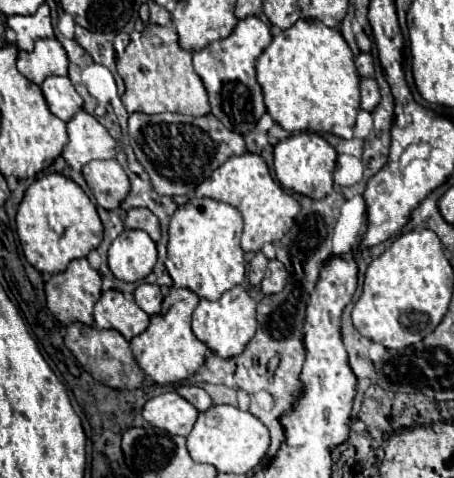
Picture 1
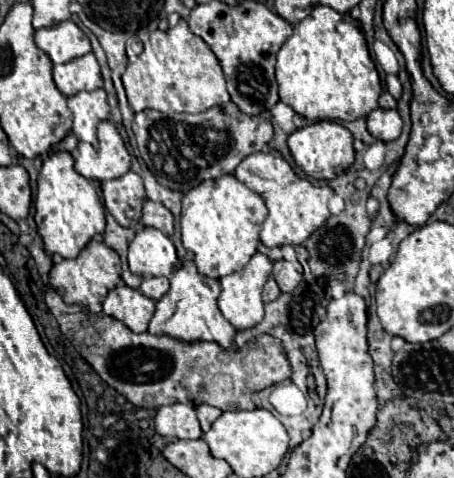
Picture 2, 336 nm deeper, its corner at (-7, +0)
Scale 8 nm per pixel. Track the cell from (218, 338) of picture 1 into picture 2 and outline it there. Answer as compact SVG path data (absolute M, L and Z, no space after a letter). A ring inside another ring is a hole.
M256 253L242 271L226 275L226 277L220 279L220 289L222 291L220 291L220 297L218 297L218 307L220 307L220 311L224 315L224 319L230 321L230 325L236 331L252 329L254 325L258 325L264 319L262 287L264 287L266 279L270 277L270 271L272 271L272 261L266 255Z

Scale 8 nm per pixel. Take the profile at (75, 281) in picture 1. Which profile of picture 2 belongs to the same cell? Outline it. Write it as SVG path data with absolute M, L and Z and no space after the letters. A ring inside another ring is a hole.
M90 241L88 247L84 247L84 251L80 251L76 259L62 259L50 271L50 287L60 293L64 303L82 305L90 313L102 311L102 301L106 299L108 291L116 287L118 281L120 281L120 257L110 247L98 241Z

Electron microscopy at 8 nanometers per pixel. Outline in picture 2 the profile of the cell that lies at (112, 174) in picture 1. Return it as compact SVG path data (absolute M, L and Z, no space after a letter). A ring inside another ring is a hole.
M128 171L118 179L102 181L102 197L106 209L114 215L120 225L136 227L146 197L142 179L136 173Z

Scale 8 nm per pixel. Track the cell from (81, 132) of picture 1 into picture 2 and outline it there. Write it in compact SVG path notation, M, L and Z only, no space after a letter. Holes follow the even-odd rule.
M100 121L98 141L94 145L78 143L72 157L76 171L86 179L116 179L130 169L130 153L112 121Z

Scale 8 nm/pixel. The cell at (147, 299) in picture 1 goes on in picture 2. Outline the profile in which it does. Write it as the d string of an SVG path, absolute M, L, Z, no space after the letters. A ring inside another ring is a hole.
M148 277L148 279L144 279L142 285L140 285L140 291L142 291L146 297L154 299L154 301L158 301L160 297L164 297L164 295L168 293L168 289L170 289L170 283L168 283L166 277Z

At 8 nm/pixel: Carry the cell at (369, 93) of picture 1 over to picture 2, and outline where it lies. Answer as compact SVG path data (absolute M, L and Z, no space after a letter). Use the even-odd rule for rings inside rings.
M378 107L368 113L366 121L368 121L368 131L380 141L392 141L402 131L402 119L396 109Z

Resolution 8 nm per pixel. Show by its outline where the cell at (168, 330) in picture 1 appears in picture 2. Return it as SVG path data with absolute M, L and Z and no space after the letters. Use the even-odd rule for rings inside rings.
M186 259L182 267L170 279L170 291L156 303L156 313L148 325L148 333L152 335L168 335L186 343L194 341L214 341L224 349L232 347L234 327L222 317L216 299L220 295L220 285L214 279L202 277L196 271L192 259Z

